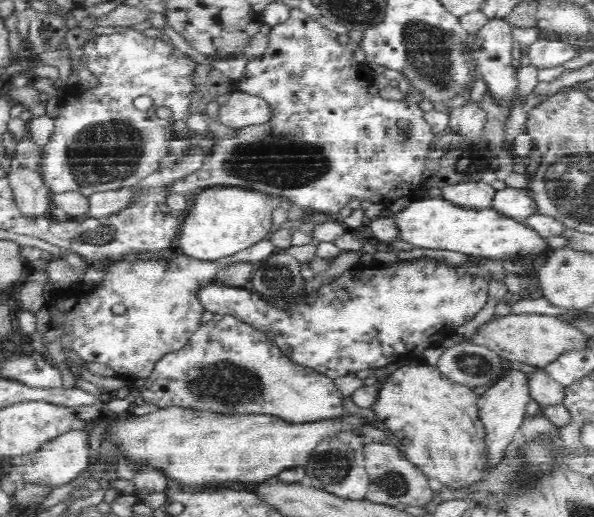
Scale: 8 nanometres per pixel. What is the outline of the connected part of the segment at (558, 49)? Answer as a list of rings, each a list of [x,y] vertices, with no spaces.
[[[540,35],[528,46],[530,63],[538,68],[558,66],[574,57],[577,53],[575,49],[566,43],[559,40],[552,41]]]

